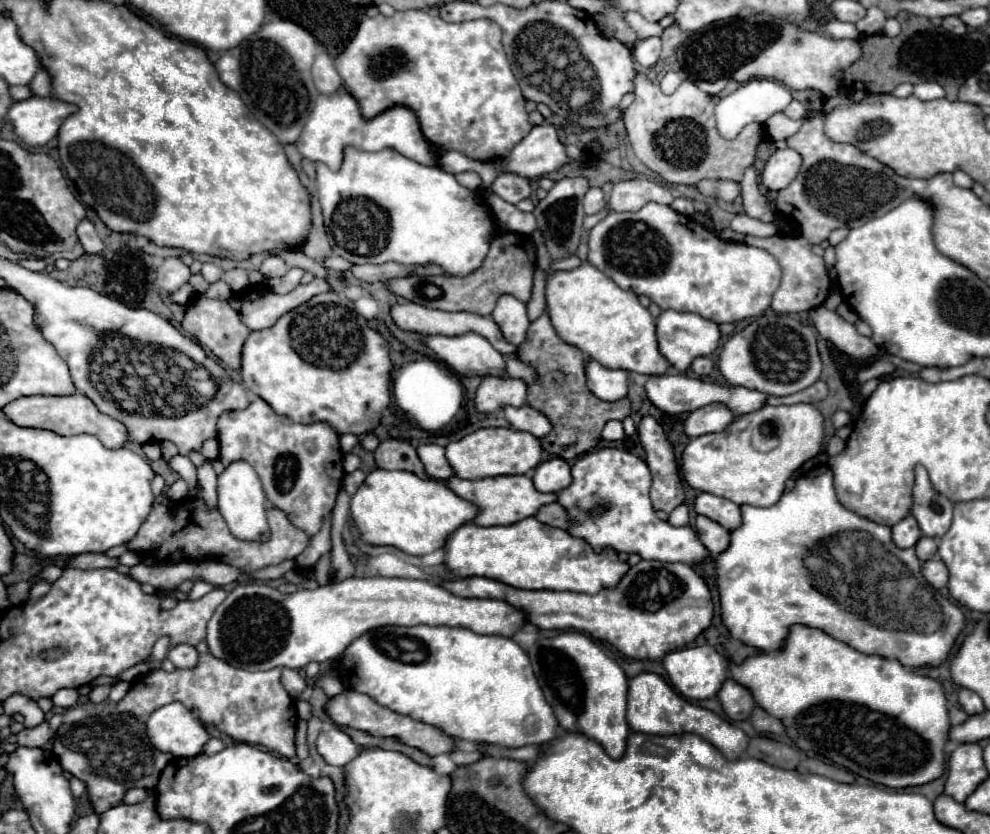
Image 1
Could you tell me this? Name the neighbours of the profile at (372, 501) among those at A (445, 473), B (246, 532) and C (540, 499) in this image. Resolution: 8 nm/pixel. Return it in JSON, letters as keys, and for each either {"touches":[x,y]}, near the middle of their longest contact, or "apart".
{"A":{"touches":[436,479]},"B":"apart","C":{"touches":[464,499]}}

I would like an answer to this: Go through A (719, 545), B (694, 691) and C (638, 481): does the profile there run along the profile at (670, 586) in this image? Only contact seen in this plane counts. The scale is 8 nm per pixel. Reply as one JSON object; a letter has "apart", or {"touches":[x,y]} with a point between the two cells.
{"A":"apart","B":{"touches":[678,648]},"C":{"touches":[668,561]}}

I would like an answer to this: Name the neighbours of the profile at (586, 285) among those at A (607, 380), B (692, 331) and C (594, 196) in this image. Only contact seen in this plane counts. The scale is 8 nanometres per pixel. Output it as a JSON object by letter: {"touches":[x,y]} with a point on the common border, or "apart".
{"A":{"touches":[608,367]},"B":{"touches":[658,346]},"C":"apart"}

